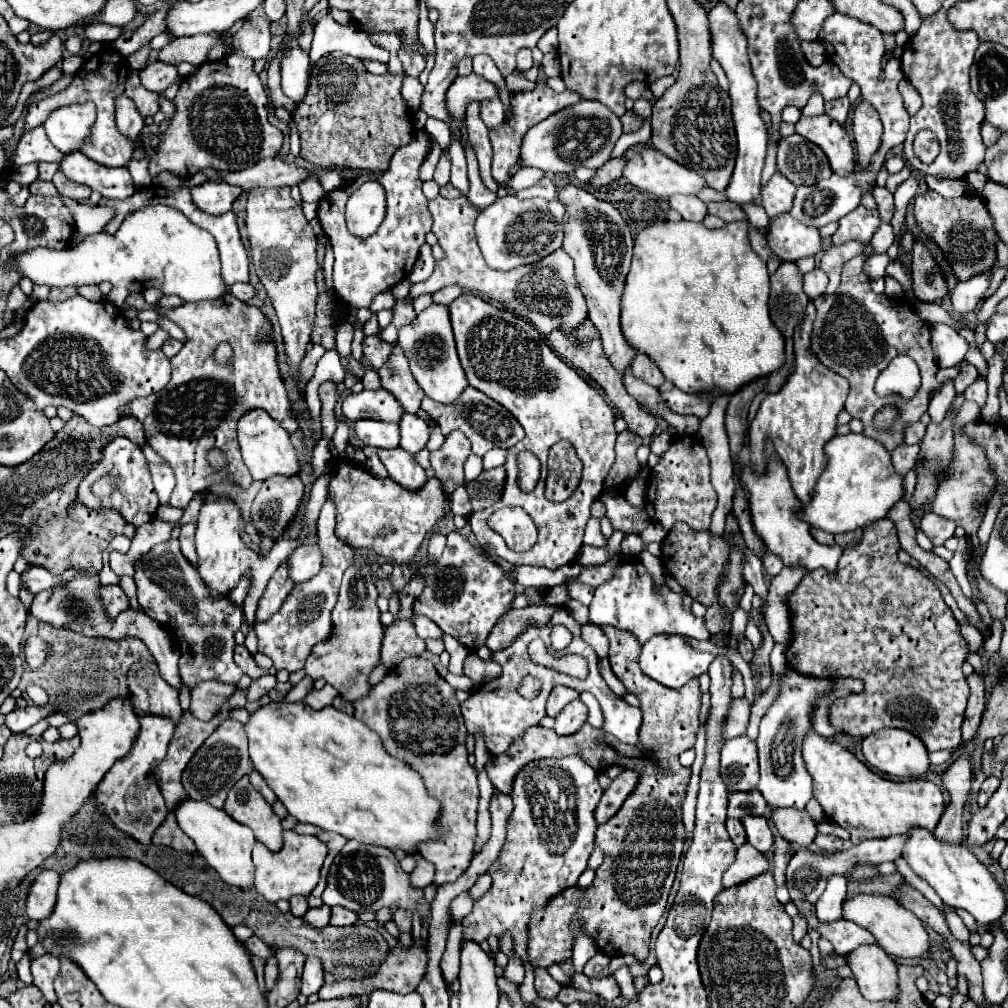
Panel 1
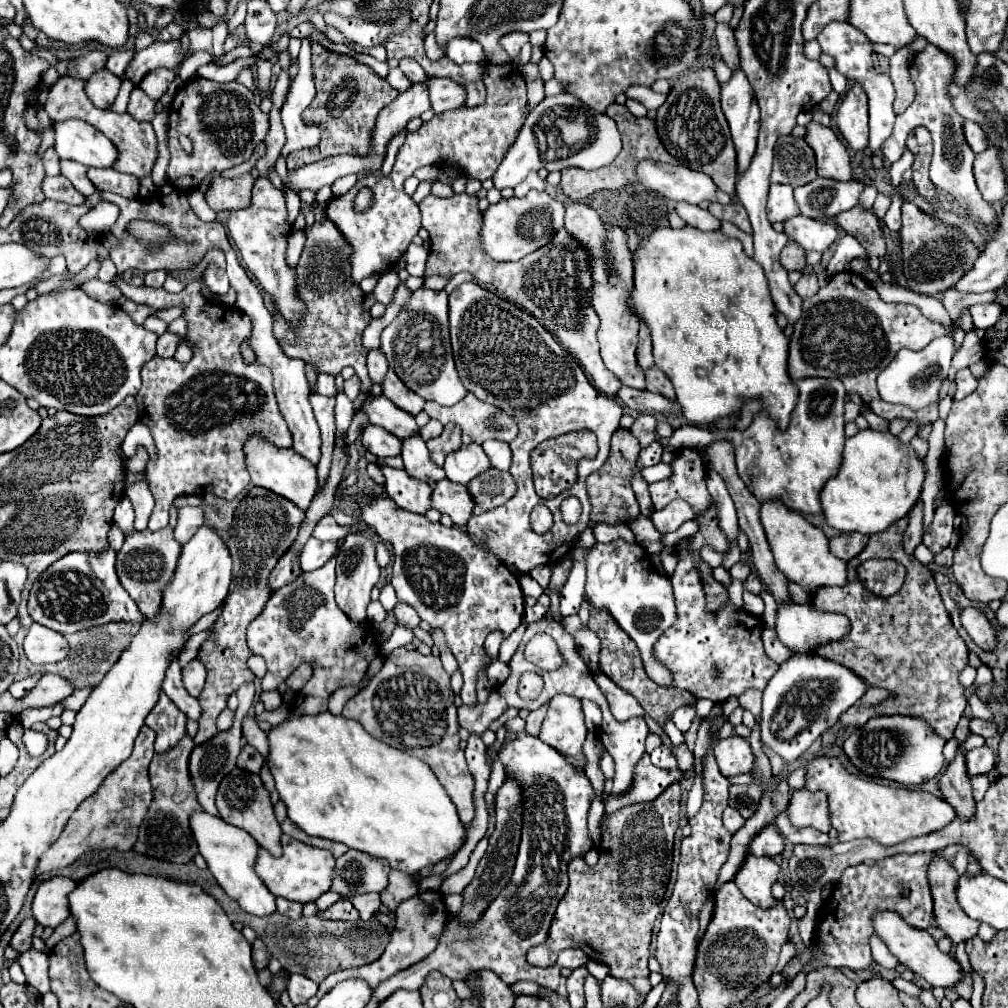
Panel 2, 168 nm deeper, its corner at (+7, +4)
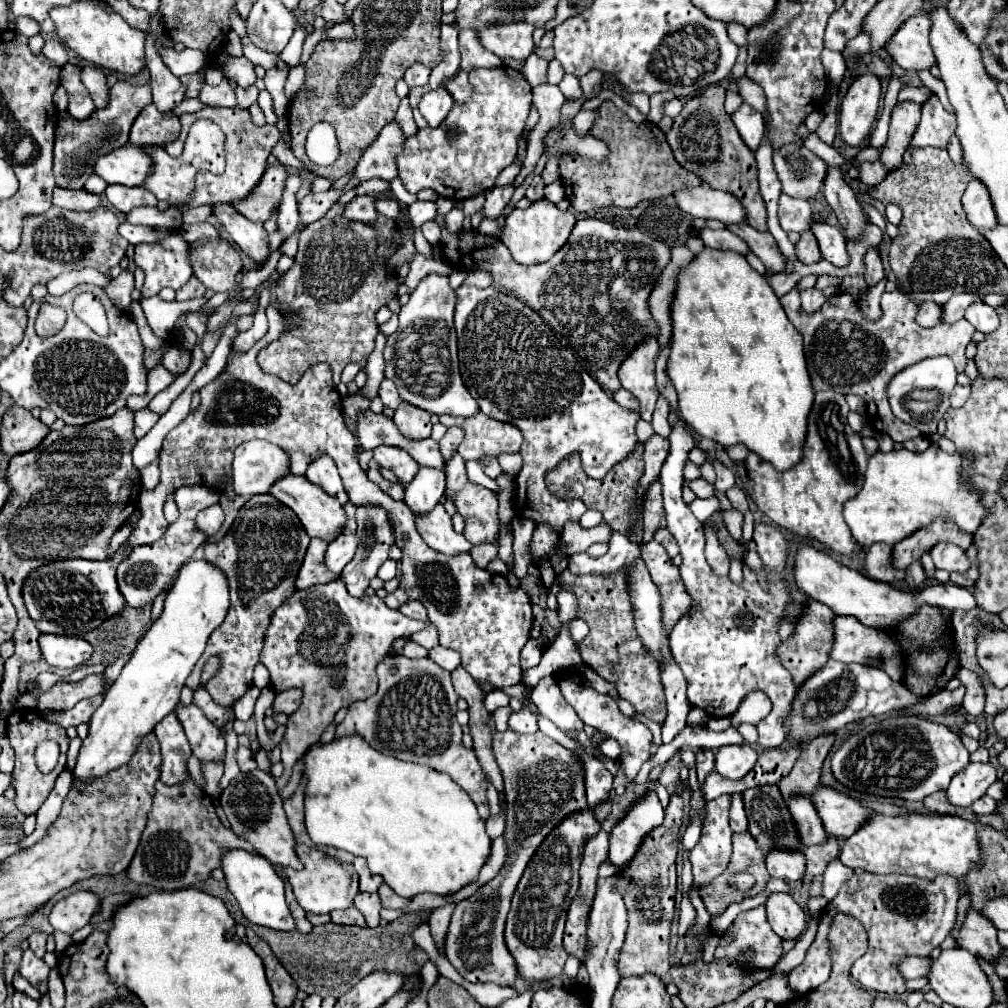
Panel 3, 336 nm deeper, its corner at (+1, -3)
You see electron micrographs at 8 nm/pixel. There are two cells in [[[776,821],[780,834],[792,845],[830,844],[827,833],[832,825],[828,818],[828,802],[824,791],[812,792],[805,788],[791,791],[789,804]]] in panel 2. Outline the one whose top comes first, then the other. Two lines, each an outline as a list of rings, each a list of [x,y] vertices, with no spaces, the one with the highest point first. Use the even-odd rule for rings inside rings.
[[[805,788],[791,791],[789,804],[783,814],[787,815],[792,827],[811,827],[823,833],[828,833],[832,828],[824,791],[812,792]]]
[[[783,813],[778,816],[776,821],[780,834],[783,834],[792,845],[809,844],[828,846],[830,844],[829,835],[827,835],[827,833],[823,833],[811,827],[804,829],[792,827],[791,823],[788,822],[787,815]]]

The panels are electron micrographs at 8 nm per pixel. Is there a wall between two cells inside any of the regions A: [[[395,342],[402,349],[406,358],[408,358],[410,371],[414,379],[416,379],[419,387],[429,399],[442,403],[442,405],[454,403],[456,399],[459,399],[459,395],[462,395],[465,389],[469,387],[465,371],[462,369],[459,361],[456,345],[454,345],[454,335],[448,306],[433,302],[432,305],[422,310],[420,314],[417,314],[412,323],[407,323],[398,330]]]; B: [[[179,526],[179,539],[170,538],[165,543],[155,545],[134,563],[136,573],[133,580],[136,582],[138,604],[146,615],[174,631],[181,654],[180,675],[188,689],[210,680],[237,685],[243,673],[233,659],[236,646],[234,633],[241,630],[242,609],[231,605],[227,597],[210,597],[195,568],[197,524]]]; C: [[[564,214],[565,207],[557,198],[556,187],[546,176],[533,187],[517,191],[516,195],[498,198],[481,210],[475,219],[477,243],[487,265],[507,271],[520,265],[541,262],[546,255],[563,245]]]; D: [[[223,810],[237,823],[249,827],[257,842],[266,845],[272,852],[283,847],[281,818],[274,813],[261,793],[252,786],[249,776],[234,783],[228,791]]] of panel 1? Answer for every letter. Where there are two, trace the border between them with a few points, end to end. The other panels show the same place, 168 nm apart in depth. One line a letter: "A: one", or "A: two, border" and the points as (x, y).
A: one
B: two, border (179, 539), (178, 546), (181, 553), (194, 566)
C: two, border (516, 195), (522, 199), (534, 196), (547, 199), (556, 198)
D: one

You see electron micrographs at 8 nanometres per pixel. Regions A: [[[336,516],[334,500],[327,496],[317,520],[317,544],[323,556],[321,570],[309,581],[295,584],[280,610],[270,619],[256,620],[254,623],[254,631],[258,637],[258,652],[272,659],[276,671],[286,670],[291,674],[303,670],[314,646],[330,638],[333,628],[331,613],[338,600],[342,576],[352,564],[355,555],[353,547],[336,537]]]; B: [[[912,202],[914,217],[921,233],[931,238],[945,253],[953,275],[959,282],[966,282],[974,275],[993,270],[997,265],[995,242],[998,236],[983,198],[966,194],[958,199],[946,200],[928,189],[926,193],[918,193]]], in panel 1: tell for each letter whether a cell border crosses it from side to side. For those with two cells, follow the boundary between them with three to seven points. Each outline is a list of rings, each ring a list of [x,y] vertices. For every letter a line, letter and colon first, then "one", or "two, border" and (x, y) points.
A: one
B: one

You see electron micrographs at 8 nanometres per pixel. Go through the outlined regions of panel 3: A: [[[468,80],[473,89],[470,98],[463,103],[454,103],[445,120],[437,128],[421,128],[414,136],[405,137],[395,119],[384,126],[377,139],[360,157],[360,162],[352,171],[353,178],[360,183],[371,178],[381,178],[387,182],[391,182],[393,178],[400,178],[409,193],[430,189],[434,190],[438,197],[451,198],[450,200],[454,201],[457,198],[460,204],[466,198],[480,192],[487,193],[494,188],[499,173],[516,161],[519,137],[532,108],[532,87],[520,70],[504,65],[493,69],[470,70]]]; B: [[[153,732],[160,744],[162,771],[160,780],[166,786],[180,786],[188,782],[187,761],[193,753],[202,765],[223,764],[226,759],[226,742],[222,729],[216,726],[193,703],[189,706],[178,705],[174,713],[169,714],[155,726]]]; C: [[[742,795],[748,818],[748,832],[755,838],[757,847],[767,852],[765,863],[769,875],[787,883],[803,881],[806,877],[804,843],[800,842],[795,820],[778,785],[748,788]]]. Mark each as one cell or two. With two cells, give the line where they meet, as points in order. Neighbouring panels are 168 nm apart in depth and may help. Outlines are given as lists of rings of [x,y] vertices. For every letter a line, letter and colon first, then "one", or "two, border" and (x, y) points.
A: two, border (406, 137), (402, 141), (401, 149), (394, 158), (398, 177)
B: two, border (175, 712), (184, 732), (192, 752)
C: two, border (767, 853), (771, 849), (776, 848), (797, 850), (803, 853)

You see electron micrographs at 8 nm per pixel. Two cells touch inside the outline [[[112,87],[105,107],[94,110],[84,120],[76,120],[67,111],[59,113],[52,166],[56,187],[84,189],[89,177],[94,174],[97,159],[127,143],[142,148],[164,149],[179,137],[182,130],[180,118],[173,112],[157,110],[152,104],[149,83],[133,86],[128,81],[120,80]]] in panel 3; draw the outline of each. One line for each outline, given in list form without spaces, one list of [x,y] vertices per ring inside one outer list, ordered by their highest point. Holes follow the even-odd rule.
[[[120,80],[112,87],[105,107],[94,110],[84,120],[76,120],[67,111],[59,113],[52,166],[56,187],[84,189],[89,177],[94,174],[97,159],[127,145],[135,119],[145,106],[152,103],[149,83],[133,86],[128,81]]]
[[[152,103],[145,106],[132,125],[128,144],[142,148],[164,149],[181,133],[180,118],[173,112],[161,112]]]

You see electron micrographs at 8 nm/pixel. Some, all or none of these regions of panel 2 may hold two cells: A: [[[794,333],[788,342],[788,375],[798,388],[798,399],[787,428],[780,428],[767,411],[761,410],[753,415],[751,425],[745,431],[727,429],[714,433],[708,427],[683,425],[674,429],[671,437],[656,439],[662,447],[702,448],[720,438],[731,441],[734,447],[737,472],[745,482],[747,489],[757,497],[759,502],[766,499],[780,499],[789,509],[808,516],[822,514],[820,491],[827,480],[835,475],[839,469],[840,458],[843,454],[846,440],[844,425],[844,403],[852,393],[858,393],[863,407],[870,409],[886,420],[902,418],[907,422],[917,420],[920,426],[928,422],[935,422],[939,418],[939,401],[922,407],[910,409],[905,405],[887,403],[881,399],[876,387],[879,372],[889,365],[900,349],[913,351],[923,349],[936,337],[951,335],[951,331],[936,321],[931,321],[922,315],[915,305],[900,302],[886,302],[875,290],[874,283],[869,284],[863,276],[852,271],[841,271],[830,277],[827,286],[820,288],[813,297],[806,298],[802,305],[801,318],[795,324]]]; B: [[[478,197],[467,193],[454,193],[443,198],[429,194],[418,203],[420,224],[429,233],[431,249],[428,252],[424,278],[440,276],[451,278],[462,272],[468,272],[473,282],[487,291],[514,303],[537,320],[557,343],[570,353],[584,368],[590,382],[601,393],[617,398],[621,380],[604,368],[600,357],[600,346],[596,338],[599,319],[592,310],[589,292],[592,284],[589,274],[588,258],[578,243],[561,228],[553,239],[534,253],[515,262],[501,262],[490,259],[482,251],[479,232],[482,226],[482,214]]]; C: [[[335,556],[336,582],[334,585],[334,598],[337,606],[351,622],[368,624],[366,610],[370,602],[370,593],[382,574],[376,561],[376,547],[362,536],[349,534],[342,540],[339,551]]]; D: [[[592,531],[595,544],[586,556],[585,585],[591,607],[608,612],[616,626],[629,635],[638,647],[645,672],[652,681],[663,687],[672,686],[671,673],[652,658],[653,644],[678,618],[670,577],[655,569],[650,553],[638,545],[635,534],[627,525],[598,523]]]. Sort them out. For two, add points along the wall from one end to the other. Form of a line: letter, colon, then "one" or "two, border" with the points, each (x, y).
A: two, border (792, 380), (806, 376), (836, 377), (845, 388), (845, 395), (847, 397)
B: one
C: one
D: two, border (595, 542), (606, 543), (622, 539), (626, 542), (637, 544)

